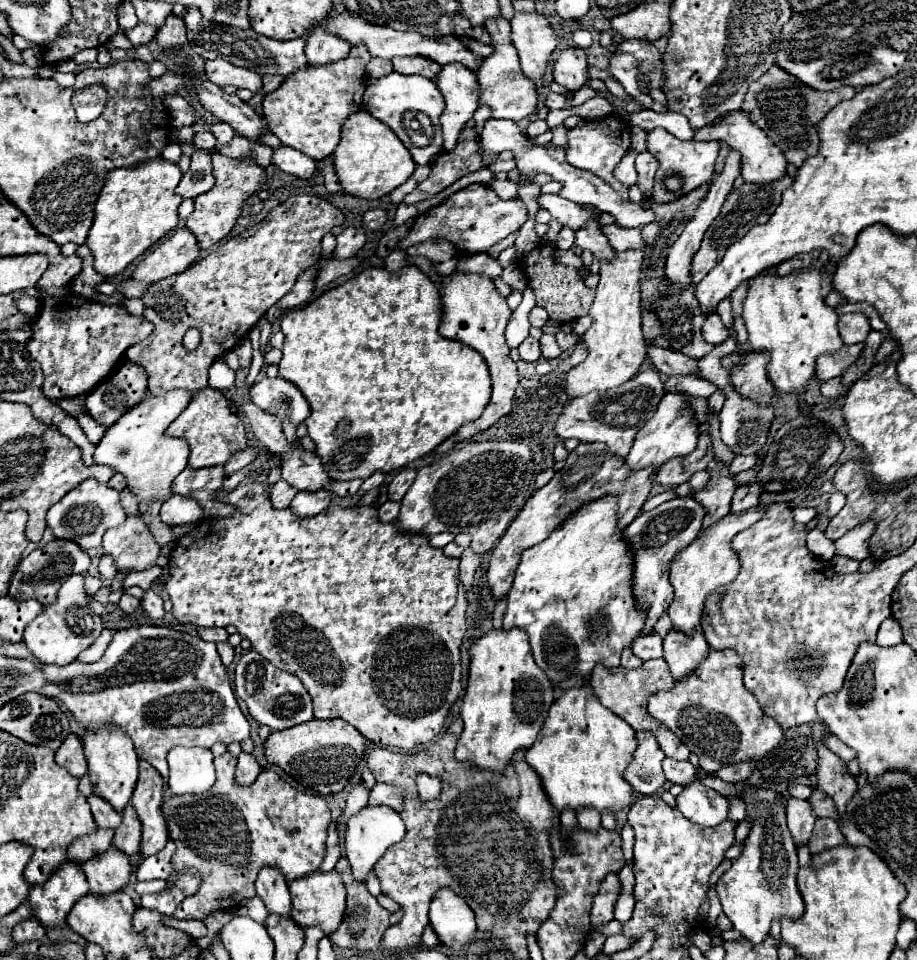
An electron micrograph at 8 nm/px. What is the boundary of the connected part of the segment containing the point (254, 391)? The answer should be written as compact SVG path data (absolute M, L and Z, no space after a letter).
M264 377L250 389L250 397L260 409L276 413L280 419L290 419L294 425L302 423L310 415L310 405L306 397L294 383L282 377Z

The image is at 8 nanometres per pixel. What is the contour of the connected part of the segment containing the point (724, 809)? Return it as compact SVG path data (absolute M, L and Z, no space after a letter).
M700 781L686 785L676 801L678 811L696 825L720 825L728 817L730 809L726 797L704 787Z

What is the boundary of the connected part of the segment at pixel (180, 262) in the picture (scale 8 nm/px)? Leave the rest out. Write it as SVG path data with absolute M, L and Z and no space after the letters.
M180 227L174 231L172 237L168 237L164 243L160 243L154 251L138 261L132 271L132 279L142 283L154 283L158 279L188 269L200 257L202 251L196 243L196 237L186 227Z

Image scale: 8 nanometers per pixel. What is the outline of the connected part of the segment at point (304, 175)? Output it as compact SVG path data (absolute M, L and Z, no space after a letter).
M282 145L280 149L274 151L272 163L276 167L280 167L284 173L290 173L298 179L314 179L314 175L316 175L316 161L286 145Z

